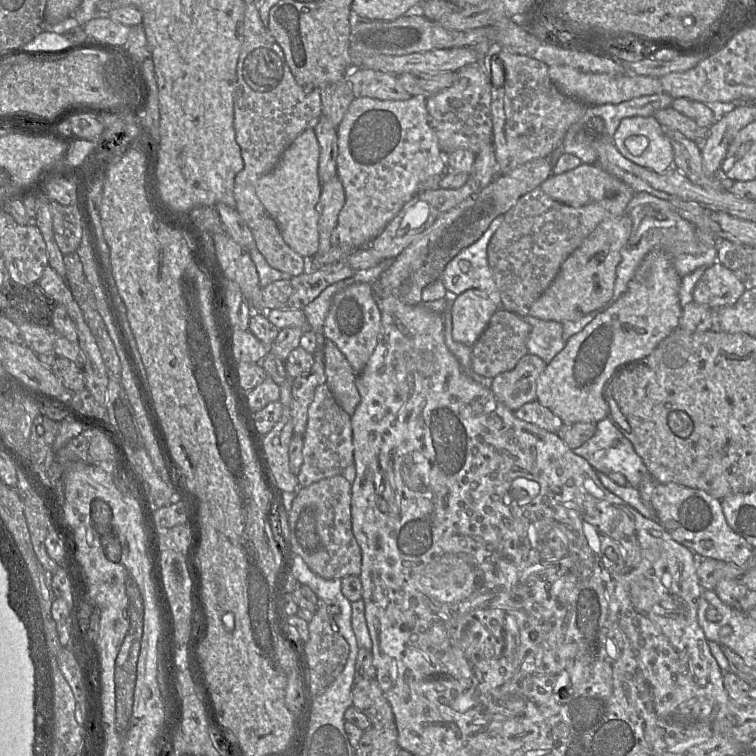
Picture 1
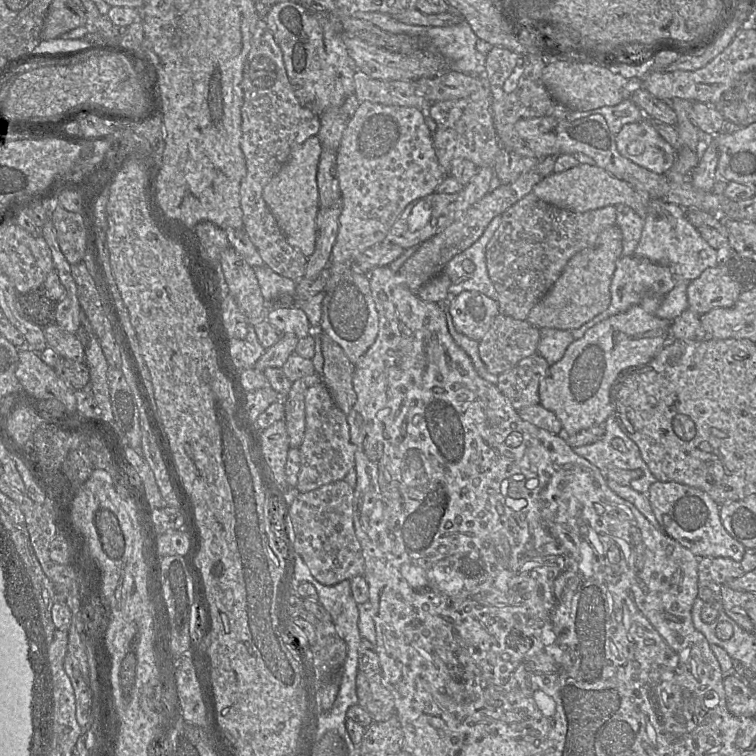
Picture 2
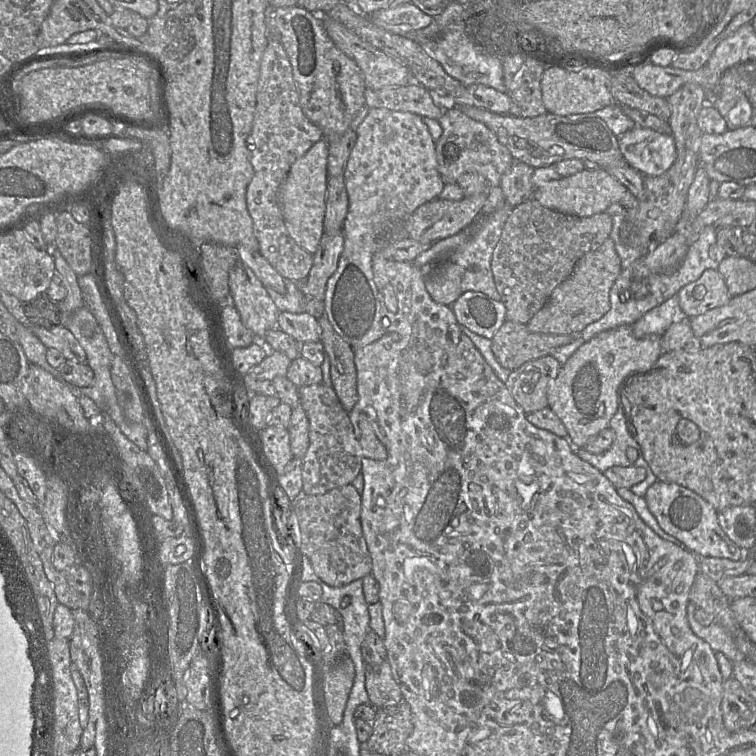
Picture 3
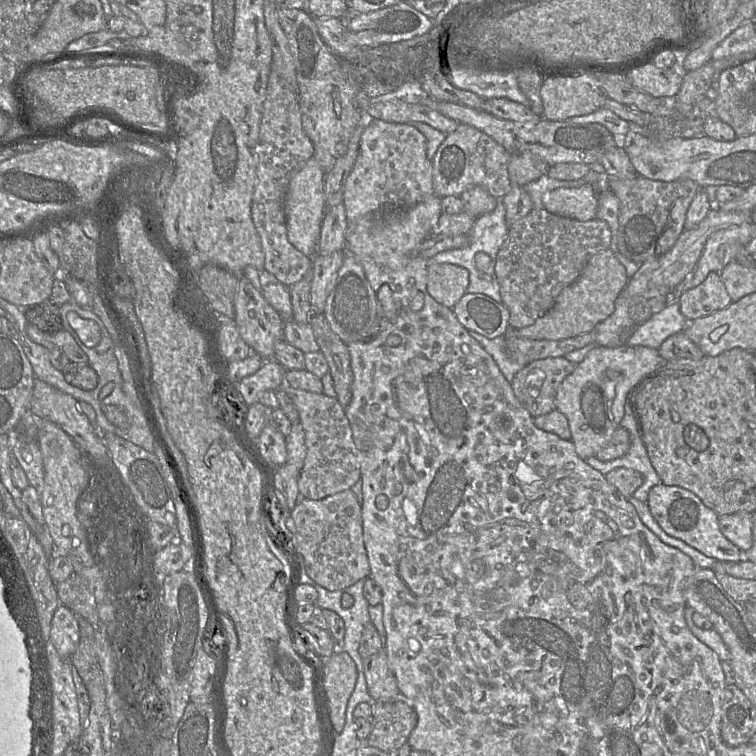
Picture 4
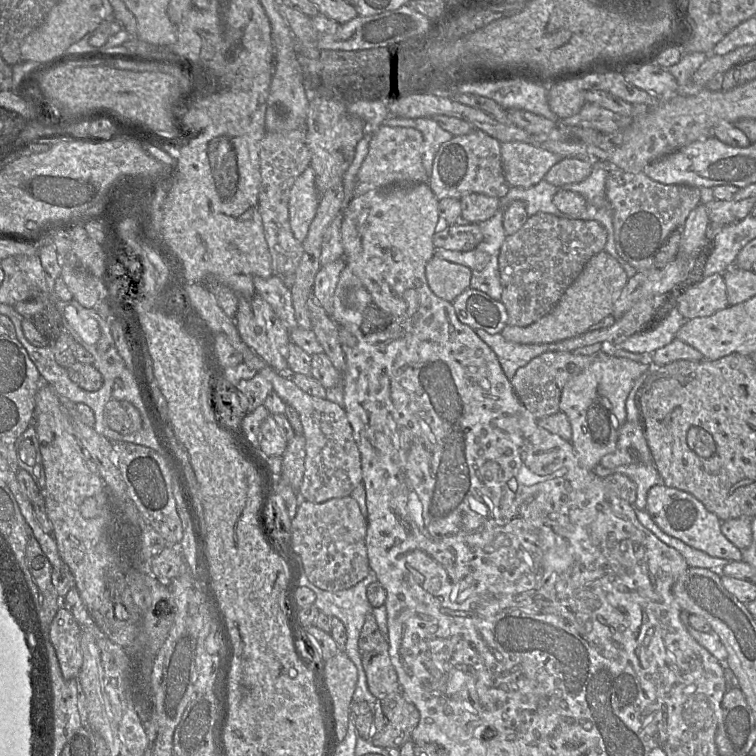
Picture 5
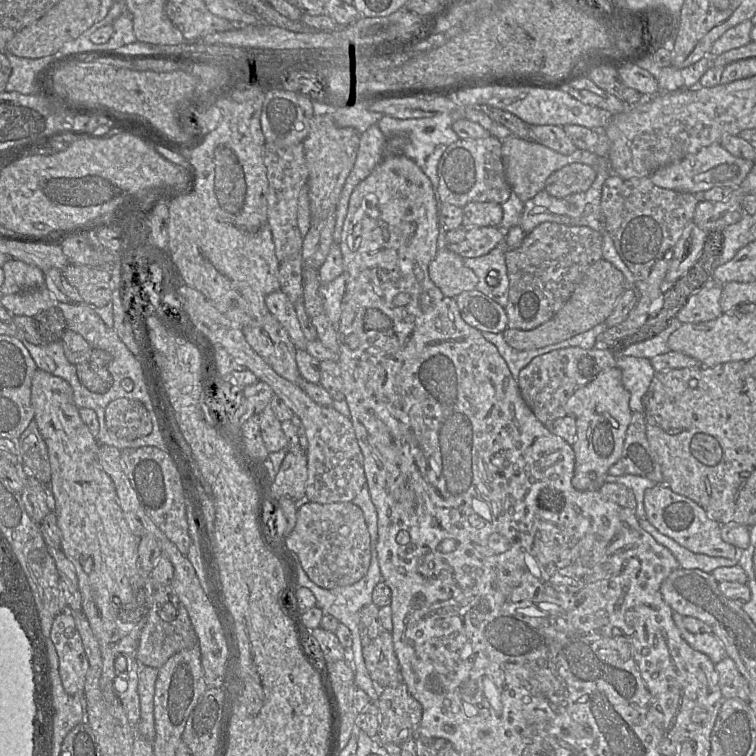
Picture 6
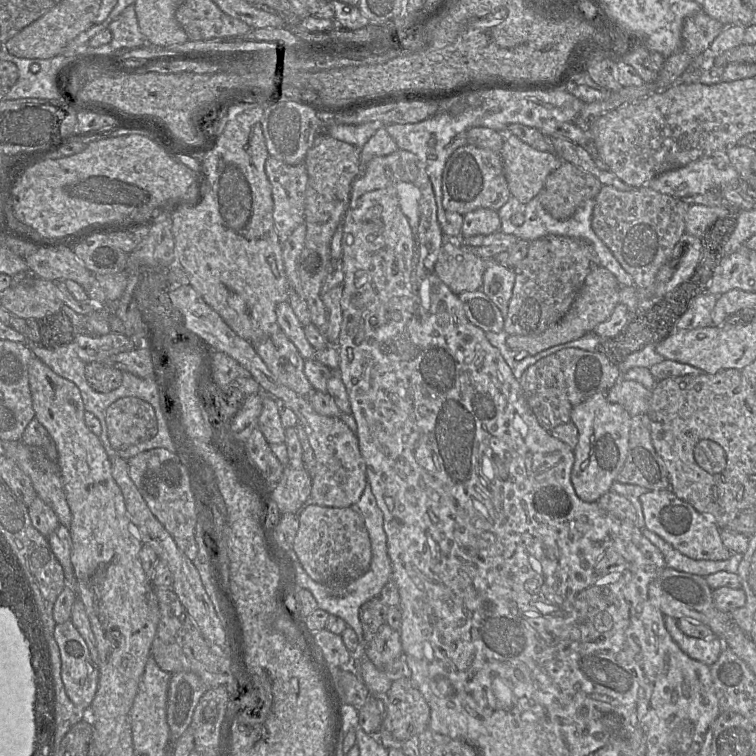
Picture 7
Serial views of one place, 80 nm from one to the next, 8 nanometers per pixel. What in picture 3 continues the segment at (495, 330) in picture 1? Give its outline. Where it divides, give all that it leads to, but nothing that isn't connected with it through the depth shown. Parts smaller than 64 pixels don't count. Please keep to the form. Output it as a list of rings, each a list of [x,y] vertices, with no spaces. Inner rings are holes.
[[[505,320],[493,338],[491,338],[491,350],[497,362],[502,367],[512,371],[528,361],[551,355],[556,348],[571,343],[574,337],[580,336],[533,333],[528,330],[525,324]]]

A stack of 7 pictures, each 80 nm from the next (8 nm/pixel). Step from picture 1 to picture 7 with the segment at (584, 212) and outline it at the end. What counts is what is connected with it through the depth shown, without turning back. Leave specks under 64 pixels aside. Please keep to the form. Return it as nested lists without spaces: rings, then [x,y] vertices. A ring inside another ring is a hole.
[[[557,235],[530,241],[526,257],[513,269],[515,283],[504,320],[504,331],[508,335],[530,336],[555,325],[568,312],[585,278],[597,266],[596,253],[587,241]]]

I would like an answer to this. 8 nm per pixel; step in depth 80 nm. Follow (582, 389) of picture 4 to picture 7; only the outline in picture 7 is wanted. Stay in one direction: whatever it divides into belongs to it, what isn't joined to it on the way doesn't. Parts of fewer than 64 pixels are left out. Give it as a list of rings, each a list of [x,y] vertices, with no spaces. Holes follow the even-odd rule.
[[[605,393],[595,394],[572,409],[571,421],[577,426],[579,435],[573,449],[571,482],[581,500],[597,502],[610,491],[627,458],[631,420],[627,410],[610,402]]]

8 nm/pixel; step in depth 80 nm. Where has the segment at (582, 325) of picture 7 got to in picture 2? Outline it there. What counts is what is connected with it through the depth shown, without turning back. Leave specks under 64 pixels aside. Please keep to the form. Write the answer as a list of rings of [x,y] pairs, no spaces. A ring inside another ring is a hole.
[[[614,224],[599,234],[593,246],[570,258],[557,281],[530,310],[526,320],[536,328],[573,330],[605,311],[611,302],[611,280],[621,253],[622,232]]]

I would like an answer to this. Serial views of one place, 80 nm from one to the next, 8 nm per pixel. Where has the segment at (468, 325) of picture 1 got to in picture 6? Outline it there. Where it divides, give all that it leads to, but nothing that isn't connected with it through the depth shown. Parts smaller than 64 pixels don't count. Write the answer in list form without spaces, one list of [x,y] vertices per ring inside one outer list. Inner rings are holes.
[[[464,291],[455,300],[461,318],[477,330],[502,333],[507,328],[505,309],[480,291]]]

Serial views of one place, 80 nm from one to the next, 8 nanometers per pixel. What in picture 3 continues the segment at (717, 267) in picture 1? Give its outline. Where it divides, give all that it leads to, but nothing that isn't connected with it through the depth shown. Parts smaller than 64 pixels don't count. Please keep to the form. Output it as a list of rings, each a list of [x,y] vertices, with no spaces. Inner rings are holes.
[[[707,269],[701,277],[679,292],[679,306],[688,318],[727,305],[731,296],[718,270]]]

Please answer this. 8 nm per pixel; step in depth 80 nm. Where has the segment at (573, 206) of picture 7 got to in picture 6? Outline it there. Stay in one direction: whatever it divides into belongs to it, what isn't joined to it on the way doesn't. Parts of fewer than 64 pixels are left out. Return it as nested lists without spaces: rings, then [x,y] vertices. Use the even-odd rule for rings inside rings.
[[[569,163],[553,172],[545,181],[544,190],[556,198],[585,192],[595,180],[594,169],[583,163]]]

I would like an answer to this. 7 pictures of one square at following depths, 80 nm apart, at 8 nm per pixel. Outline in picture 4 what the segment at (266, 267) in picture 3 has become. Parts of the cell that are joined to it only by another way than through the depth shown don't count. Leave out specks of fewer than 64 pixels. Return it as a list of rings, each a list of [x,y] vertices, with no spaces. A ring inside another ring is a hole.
[[[247,266],[243,269],[242,275],[251,281],[284,320],[292,319],[293,309],[289,287],[265,269]]]

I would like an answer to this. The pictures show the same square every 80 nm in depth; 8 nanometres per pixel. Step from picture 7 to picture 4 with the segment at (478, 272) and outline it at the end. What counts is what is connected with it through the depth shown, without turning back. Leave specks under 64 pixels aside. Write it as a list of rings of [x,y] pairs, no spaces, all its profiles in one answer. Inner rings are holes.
[[[428,264],[427,291],[434,300],[450,309],[467,292],[469,272],[466,268],[451,264]]]

